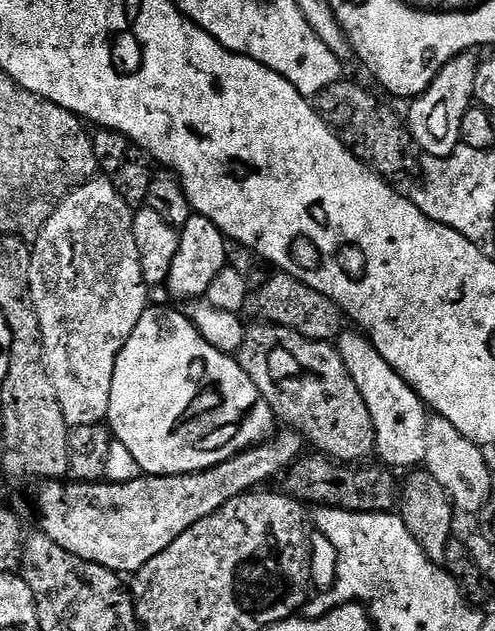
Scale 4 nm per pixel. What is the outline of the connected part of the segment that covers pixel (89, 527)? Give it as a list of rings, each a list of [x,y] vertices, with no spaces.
[[[287,427],[282,430],[284,433],[276,432],[270,439],[264,440],[258,445],[253,445],[249,449],[243,450],[238,453],[236,457],[225,459],[219,465],[214,465],[208,469],[202,469],[200,473],[178,473],[177,475],[169,475],[168,477],[153,477],[150,475],[138,475],[132,481],[119,481],[116,485],[103,485],[104,483],[71,483],[75,485],[66,485],[67,481],[63,479],[44,480],[43,485],[39,489],[39,494],[36,495],[35,501],[39,504],[39,513],[43,518],[40,519],[38,528],[45,536],[48,536],[54,543],[70,554],[79,556],[83,560],[92,561],[95,564],[101,564],[103,567],[108,568],[109,571],[115,572],[120,575],[138,574],[140,569],[145,567],[145,563],[149,563],[149,559],[153,559],[157,555],[161,555],[161,551],[165,551],[165,547],[169,547],[169,543],[173,543],[173,539],[177,539],[181,535],[185,535],[185,531],[189,531],[189,527],[193,527],[193,523],[197,523],[201,519],[205,519],[209,515],[213,515],[225,503],[229,503],[229,499],[240,497],[242,493],[249,493],[258,490],[266,483],[270,477],[282,474],[289,466],[296,461],[304,452],[305,442],[294,429]]]

